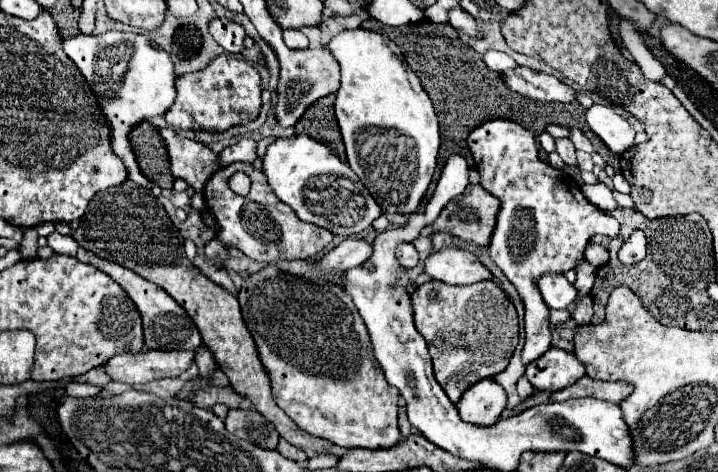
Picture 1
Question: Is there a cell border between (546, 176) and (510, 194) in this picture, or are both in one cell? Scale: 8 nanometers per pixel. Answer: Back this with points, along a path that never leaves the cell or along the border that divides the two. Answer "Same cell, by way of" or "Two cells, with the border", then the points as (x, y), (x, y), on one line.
Same cell, by way of (537, 193)

